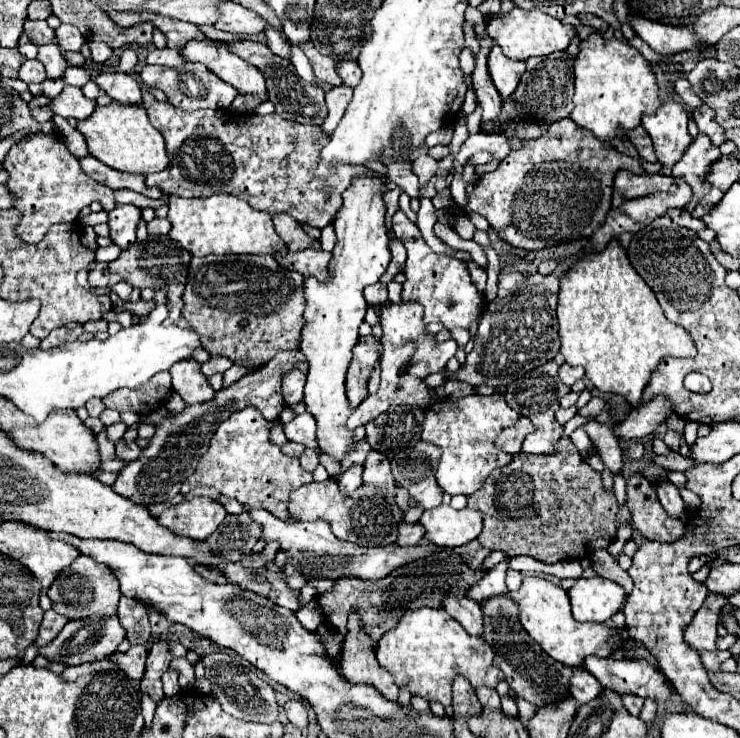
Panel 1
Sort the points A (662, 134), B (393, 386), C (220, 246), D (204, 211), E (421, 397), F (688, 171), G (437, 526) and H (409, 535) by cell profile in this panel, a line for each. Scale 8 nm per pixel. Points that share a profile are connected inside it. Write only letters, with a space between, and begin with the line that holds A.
A
B E
C D
F
G
H

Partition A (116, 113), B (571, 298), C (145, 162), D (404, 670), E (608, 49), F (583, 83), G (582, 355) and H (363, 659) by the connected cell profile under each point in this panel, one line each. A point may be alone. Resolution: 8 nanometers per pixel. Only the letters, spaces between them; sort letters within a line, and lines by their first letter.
A C
B G
D
E F
H

